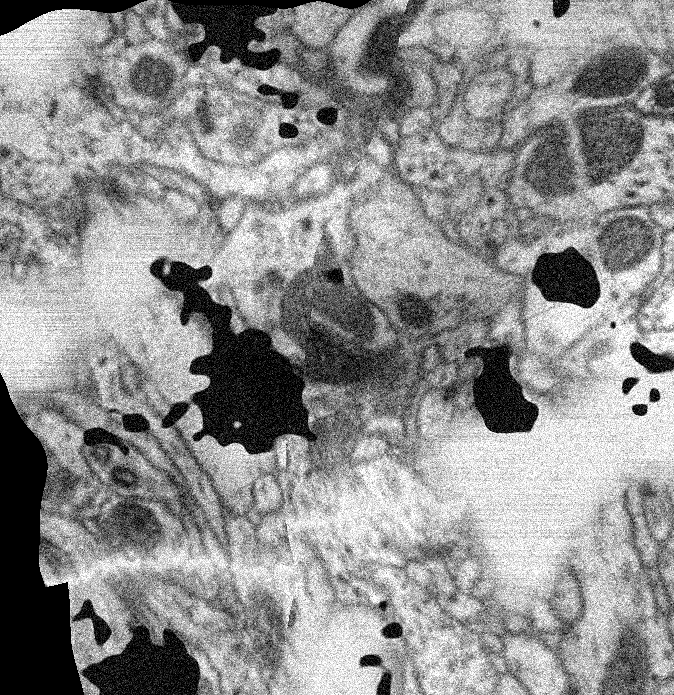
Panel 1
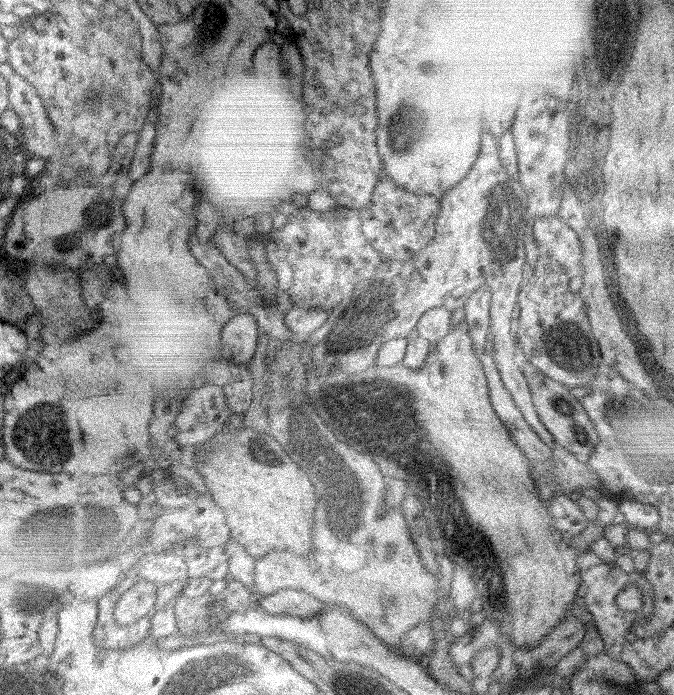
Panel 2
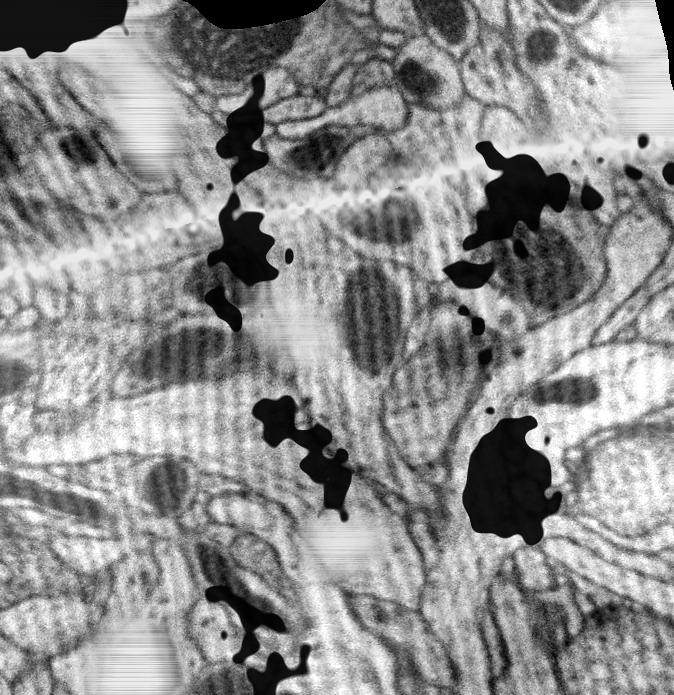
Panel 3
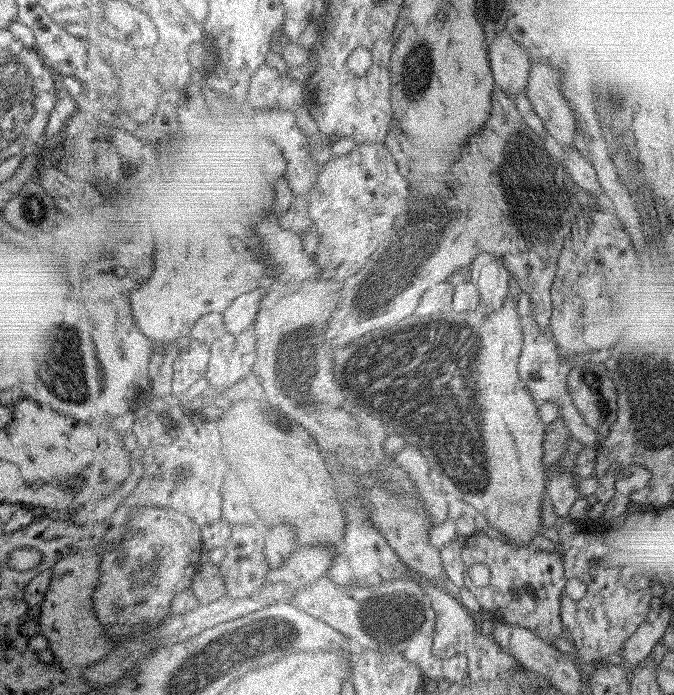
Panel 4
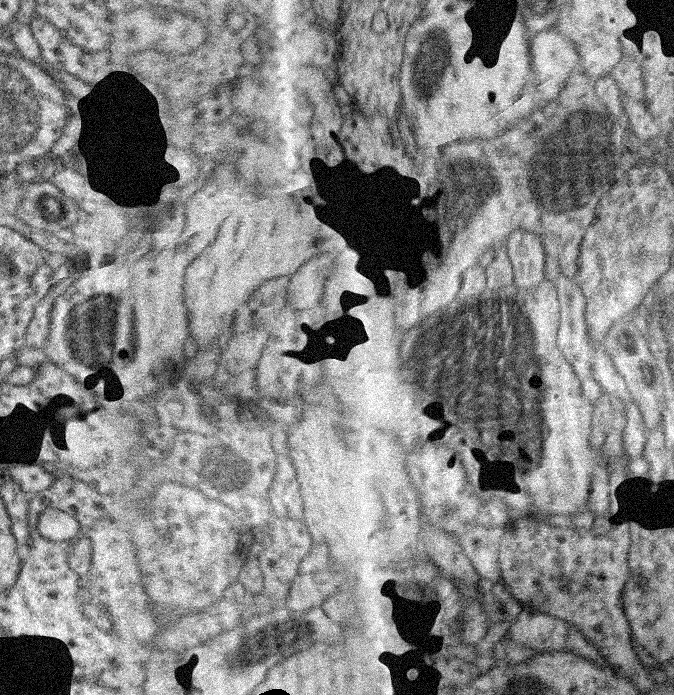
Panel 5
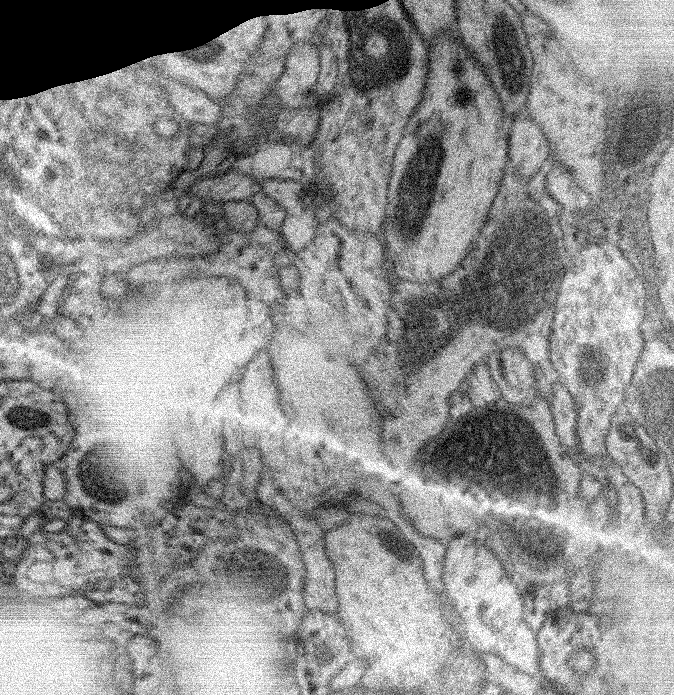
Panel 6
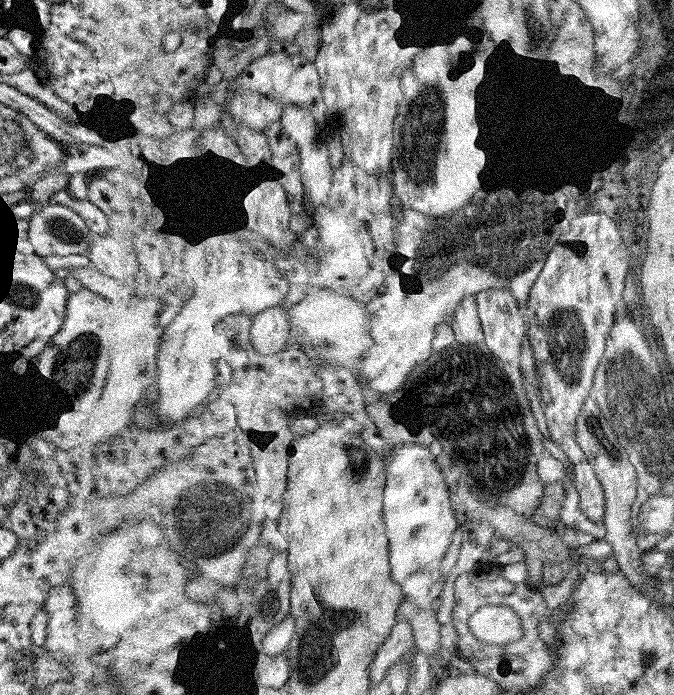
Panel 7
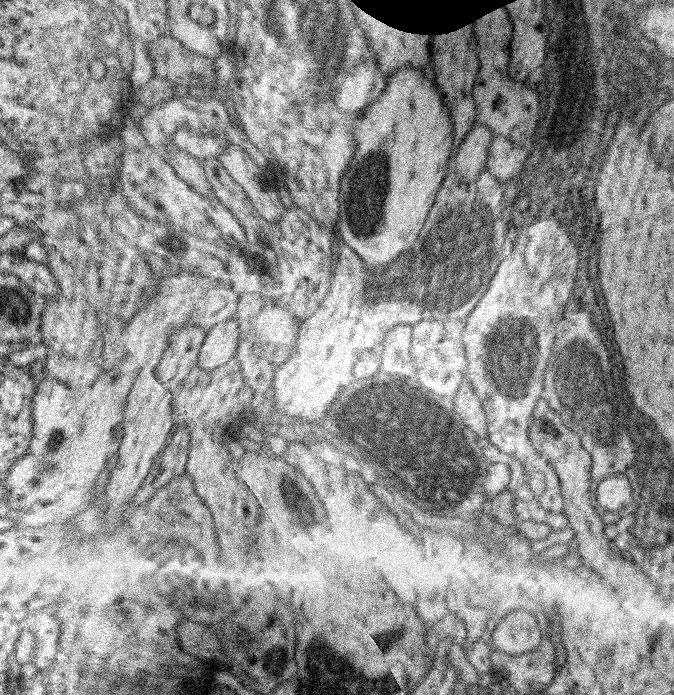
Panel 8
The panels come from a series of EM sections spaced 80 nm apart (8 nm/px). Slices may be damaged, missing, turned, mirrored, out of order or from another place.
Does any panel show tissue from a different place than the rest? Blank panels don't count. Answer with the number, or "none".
3

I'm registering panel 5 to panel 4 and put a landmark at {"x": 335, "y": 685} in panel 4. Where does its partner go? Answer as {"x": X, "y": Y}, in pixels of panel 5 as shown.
{"x": 350, "y": 689}

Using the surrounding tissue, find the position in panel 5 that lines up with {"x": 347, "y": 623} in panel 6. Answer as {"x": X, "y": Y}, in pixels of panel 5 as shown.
{"x": 307, "y": 522}

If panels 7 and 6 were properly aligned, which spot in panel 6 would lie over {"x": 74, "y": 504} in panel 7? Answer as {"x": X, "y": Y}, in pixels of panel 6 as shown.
{"x": 140, "y": 569}

